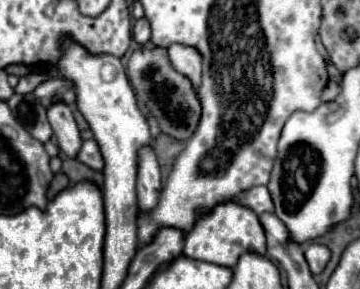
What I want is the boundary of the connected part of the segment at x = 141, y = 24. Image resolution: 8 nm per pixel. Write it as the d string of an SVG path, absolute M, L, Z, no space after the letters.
M142 17L142 19L136 21L136 25L134 25L134 39L140 45L144 45L150 39L150 23L148 23L148 19Z

